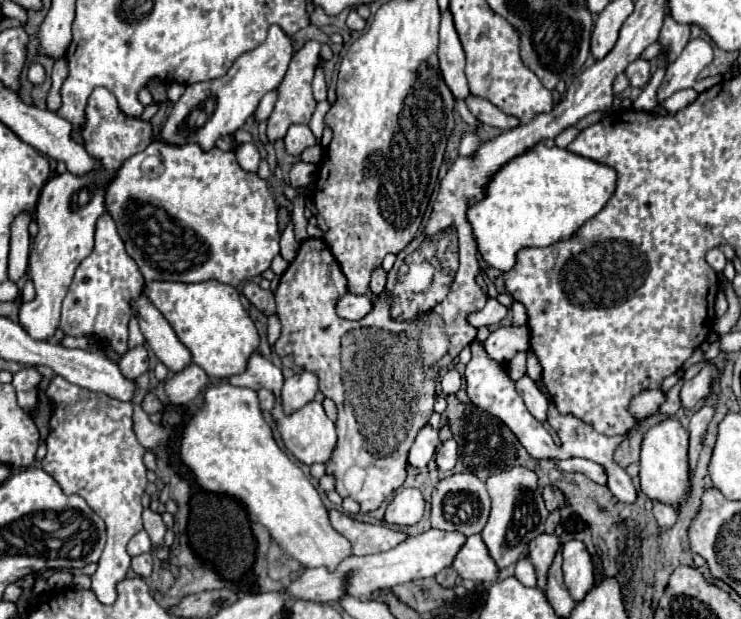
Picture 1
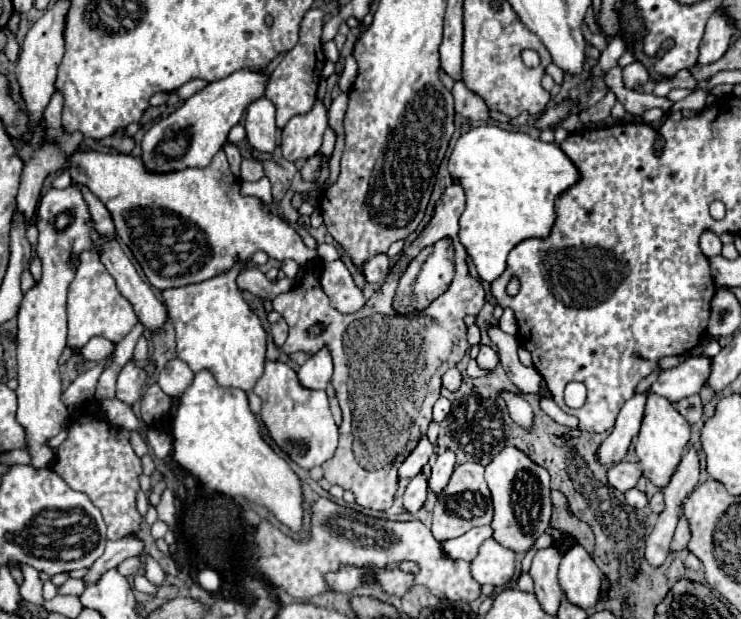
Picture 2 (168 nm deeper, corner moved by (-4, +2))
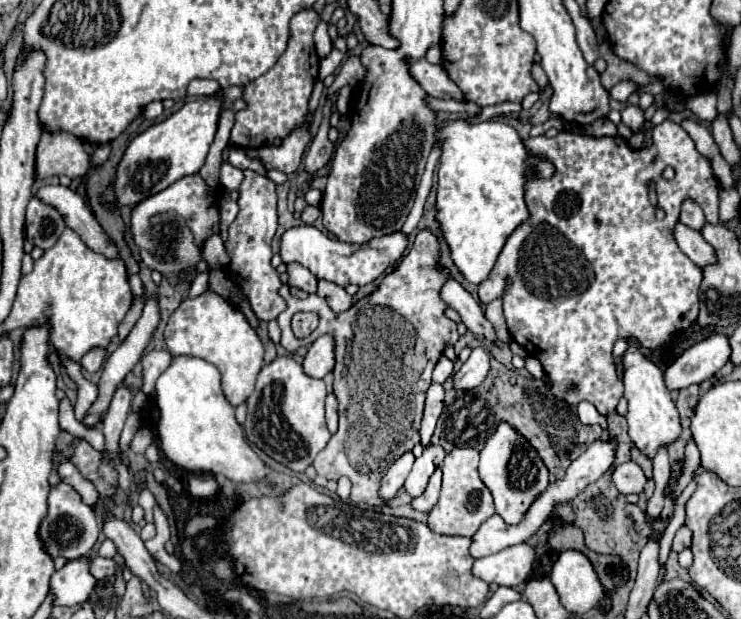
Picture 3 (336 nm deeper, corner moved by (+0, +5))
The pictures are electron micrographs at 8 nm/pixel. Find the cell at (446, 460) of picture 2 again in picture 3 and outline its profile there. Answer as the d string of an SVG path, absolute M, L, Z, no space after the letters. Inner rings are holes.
M441 467L435 469L435 473L431 475L425 493L411 501L411 507L417 509L417 511L423 511L423 513L429 513L435 507L437 499L439 499L439 489L441 489Z

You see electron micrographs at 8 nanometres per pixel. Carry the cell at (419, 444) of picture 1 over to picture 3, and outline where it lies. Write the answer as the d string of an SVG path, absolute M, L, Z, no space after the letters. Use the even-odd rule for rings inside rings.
M407 451L403 457L399 457L387 471L387 475L383 477L381 481L381 489L379 489L379 495L389 501L391 497L395 497L395 493L403 487L409 471L411 471L411 465L413 465L415 457L411 451Z

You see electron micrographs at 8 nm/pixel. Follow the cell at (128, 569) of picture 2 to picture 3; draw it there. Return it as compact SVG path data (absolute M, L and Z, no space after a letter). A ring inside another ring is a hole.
M95 557L95 561L91 563L91 573L95 573L97 579L115 575L115 567L117 563L113 559L105 559L105 557Z

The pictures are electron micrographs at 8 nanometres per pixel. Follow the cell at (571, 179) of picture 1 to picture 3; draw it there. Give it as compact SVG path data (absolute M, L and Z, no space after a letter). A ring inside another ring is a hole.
M463 119L447 121L439 129L439 137L443 143L443 153L439 159L439 183L437 183L437 219L441 223L441 229L445 233L445 239L451 247L451 257L459 271L465 275L467 281L479 285L485 281L507 241L507 237L529 219L529 209L525 203L525 185L529 179L549 179L555 173L555 165L541 157L533 155L519 133L501 121L481 121L475 125L467 125ZM527 167L533 169L533 173L527 173Z

